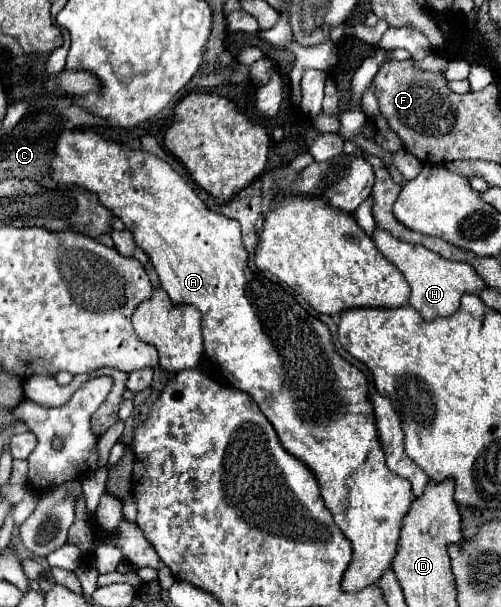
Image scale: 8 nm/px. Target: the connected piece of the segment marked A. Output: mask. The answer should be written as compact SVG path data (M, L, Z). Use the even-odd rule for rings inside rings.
M64 129L56 137L48 169L56 183L78 185L96 193L100 203L124 221L136 243L146 251L160 277L160 285L170 299L174 303L190 303L200 309L206 355L220 367L232 387L250 393L274 425L282 447L314 471L326 507L352 543L354 555L344 575L342 589L358 591L376 583L392 563L400 521L414 495L408 481L396 477L386 467L374 409L368 399L368 379L360 369L336 353L328 327L320 319L312 317L286 289L280 285L264 285L248 269L240 225L234 219L210 211L194 189L160 157L106 141L96 131Z

